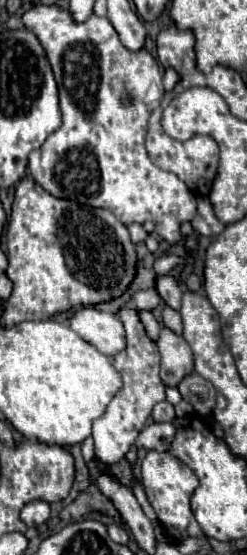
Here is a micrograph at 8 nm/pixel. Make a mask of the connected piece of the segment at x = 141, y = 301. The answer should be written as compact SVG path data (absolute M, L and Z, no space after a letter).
M150 288L150 290L144 290L144 292L138 292L134 296L134 302L138 306L138 310L154 310L156 306L160 306L162 298L158 296L158 290L156 288Z

